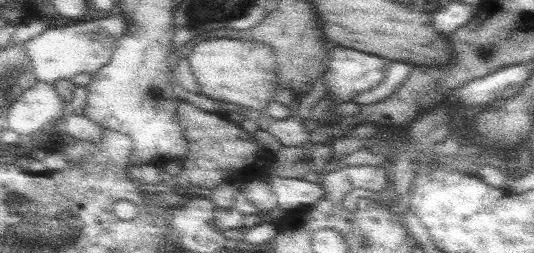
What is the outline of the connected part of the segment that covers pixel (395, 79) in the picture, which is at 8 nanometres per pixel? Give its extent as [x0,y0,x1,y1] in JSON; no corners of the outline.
[353,61,413,105]

